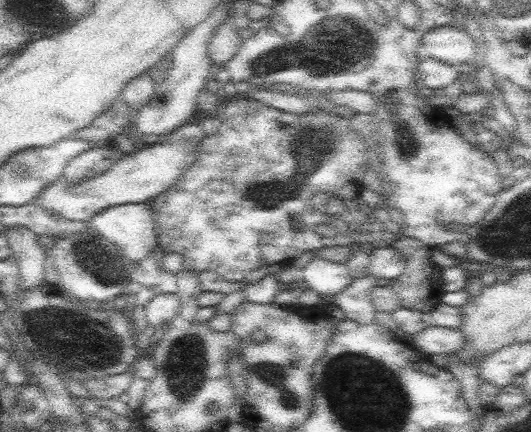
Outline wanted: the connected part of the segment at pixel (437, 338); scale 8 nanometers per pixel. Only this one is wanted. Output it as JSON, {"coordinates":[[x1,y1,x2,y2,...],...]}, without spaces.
{"coordinates":[[427,327,414,337,411,337,410,344,422,353,430,356,446,356,460,351,466,343,463,333,458,328]]}

